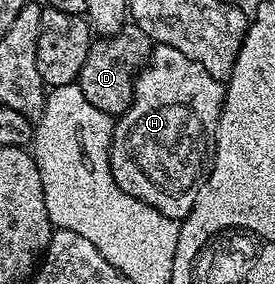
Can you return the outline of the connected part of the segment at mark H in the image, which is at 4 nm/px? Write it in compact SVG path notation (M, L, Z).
M156 44L148 63L140 69L132 85L132 104L118 117L112 129L108 161L114 182L126 194L154 206L172 220L183 221L190 214L197 191L212 167L216 150L216 127L224 109L225 85L215 80L174 46Z

